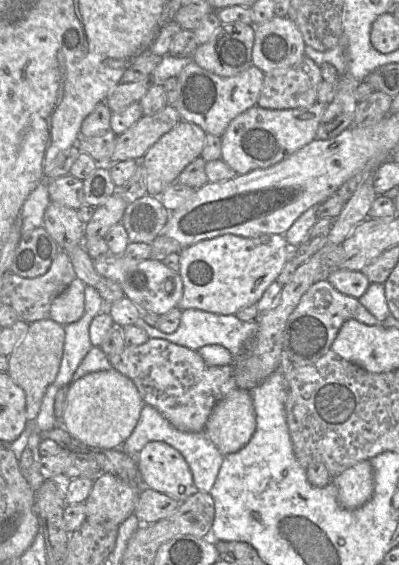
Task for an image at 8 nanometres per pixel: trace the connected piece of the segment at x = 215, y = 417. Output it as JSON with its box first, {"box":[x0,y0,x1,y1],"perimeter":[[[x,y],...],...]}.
{"box":[204,388,255,457],"perimeter":[[[238,388],[214,406],[204,428],[206,436],[224,457],[247,445],[255,430],[252,397]]]}

